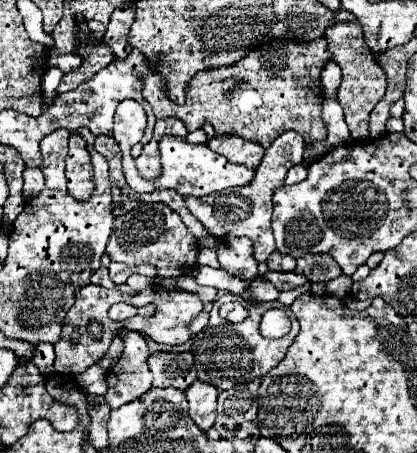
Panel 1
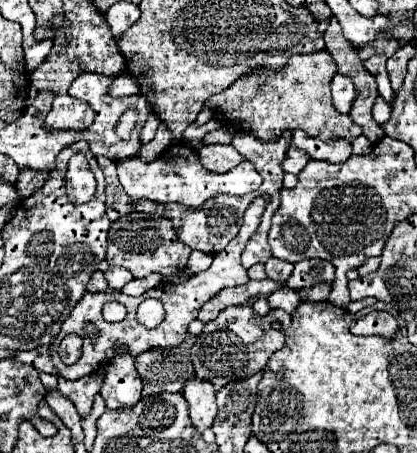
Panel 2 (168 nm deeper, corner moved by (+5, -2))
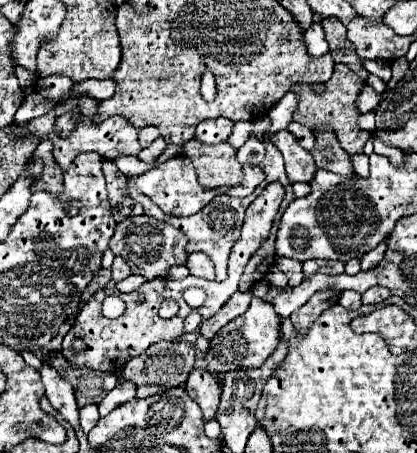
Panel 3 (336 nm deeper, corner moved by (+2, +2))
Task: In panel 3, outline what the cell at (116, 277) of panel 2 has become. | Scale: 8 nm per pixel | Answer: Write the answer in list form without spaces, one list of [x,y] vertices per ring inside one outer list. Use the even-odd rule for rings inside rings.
[[[116,256],[114,258],[114,264],[112,264],[112,280],[114,282],[120,282],[126,276],[130,276],[130,268],[128,268],[128,264],[120,256]]]

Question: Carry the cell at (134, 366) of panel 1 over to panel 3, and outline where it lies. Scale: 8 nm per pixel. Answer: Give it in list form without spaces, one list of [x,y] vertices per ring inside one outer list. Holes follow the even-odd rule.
[[[120,380],[120,382],[116,384],[116,388],[110,390],[110,392],[104,396],[104,400],[98,404],[100,416],[106,416],[106,414],[112,412],[116,406],[120,406],[120,404],[132,400],[134,396],[136,396],[136,384],[134,384],[134,382],[128,382],[128,380]]]

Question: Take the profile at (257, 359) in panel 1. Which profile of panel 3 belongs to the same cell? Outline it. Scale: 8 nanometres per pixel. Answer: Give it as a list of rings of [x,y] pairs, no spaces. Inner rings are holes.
[[[254,298],[248,306],[248,310],[230,320],[224,328],[220,328],[214,338],[210,340],[210,348],[206,352],[206,370],[222,376],[230,370],[238,370],[238,368],[258,368],[280,344],[280,322],[282,318],[274,312],[274,306],[262,298]]]

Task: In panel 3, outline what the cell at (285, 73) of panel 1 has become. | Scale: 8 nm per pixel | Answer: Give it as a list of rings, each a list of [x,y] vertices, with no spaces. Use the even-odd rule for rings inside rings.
[[[334,64],[334,74],[324,84],[324,92],[314,92],[312,84],[294,84],[294,88],[290,88],[292,92],[298,92],[298,108],[294,110],[294,122],[300,122],[312,130],[330,126],[336,134],[336,140],[348,154],[362,152],[366,140],[372,136],[370,132],[358,128],[358,122],[356,122],[360,112],[356,110],[354,100],[362,86],[364,86],[362,78],[358,78],[354,72],[350,72],[350,68],[346,68],[346,64]]]

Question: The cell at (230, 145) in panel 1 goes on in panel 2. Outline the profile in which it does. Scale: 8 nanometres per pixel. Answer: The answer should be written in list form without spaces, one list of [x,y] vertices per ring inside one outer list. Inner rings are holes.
[[[213,144],[213,146],[199,148],[199,160],[205,170],[215,172],[215,174],[225,174],[225,172],[231,172],[245,158],[233,146]]]

